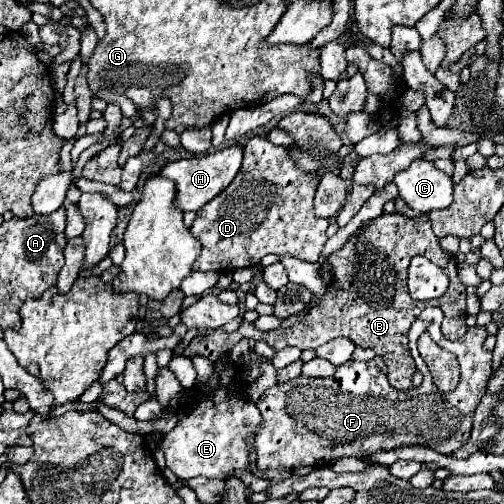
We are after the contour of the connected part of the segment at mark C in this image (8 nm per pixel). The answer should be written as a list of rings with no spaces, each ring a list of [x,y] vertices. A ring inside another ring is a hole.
[[[418,160],[394,176],[400,198],[416,212],[448,208],[452,204],[452,178],[436,170],[432,162]]]

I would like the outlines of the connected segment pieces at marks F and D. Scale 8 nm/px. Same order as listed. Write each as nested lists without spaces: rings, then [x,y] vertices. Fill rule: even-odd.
[[[426,308],[418,320],[414,320],[408,338],[414,362],[424,376],[420,388],[398,392],[390,386],[384,372],[380,372],[374,360],[356,362],[350,360],[336,368],[330,378],[306,378],[276,384],[262,394],[258,410],[262,414],[260,428],[254,436],[254,448],[258,452],[258,470],[320,466],[334,458],[354,456],[368,458],[380,450],[394,450],[410,444],[428,446],[440,454],[454,454],[470,438],[472,416],[492,374],[492,352],[484,348],[488,336],[484,326],[468,328],[464,338],[450,342],[440,332],[442,310]],[[428,332],[442,348],[456,354],[460,362],[460,384],[452,392],[440,392],[432,382],[432,376],[418,352],[418,338]]]
[[[254,136],[244,148],[244,168],[234,178],[234,182],[218,194],[212,202],[202,206],[190,228],[194,238],[202,244],[200,258],[194,262],[194,270],[200,272],[234,272],[238,268],[250,268],[260,262],[266,254],[290,254],[304,262],[318,262],[320,252],[328,240],[326,228],[330,220],[318,218],[314,214],[314,192],[320,182],[318,172],[300,170],[294,160],[290,160],[290,150],[286,146],[276,146],[268,138]]]

